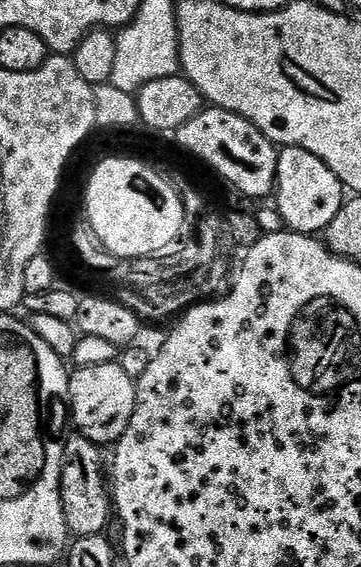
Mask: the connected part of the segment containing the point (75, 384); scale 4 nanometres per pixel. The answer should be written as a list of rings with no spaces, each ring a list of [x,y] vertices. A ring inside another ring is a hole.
[[[115,362],[104,366],[75,367],[70,378],[70,420],[76,427],[77,435],[88,438],[99,446],[113,446],[128,430],[128,422],[132,422],[132,410],[136,410],[136,394],[138,385],[135,377],[129,376]]]

